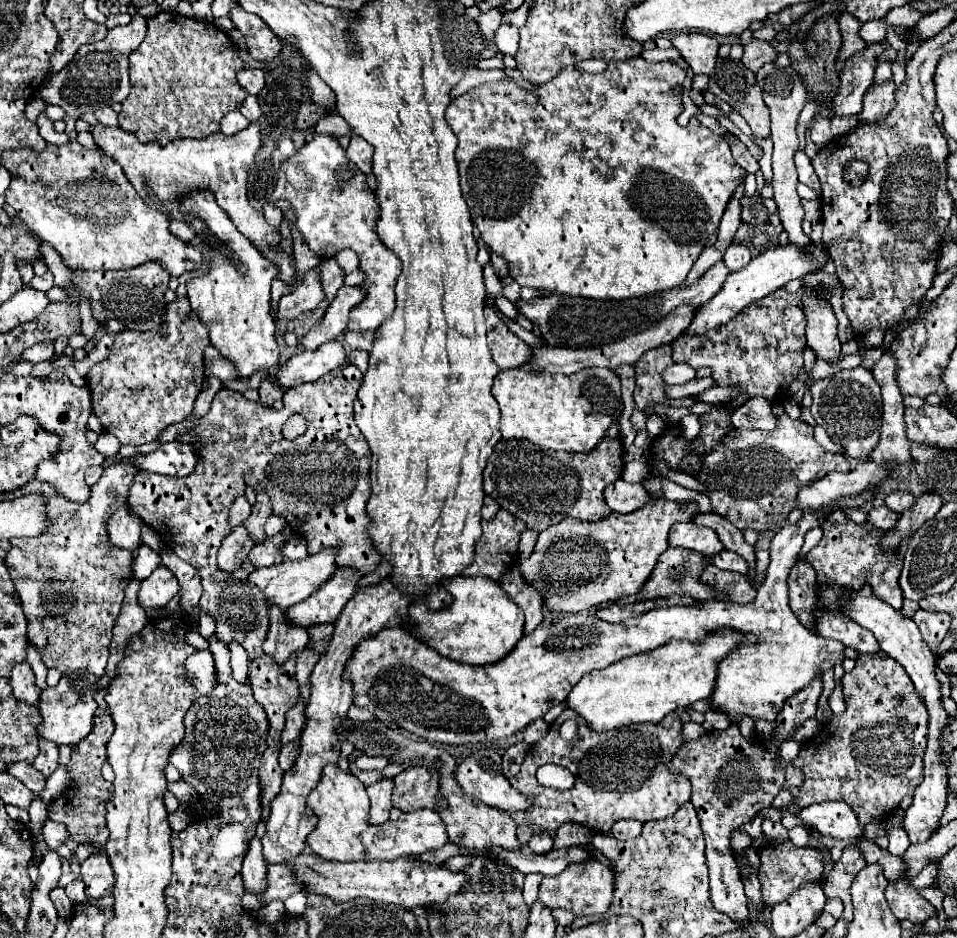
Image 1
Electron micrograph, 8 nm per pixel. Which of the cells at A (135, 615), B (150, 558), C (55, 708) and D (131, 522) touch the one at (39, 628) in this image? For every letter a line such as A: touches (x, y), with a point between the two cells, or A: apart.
A: touches (113, 626)
B: touches (131, 568)
C: touches (84, 670)
D: touches (108, 533)

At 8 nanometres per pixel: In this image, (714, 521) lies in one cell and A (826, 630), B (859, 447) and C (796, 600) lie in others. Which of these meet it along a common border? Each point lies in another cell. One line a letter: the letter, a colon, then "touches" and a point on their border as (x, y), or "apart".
A: apart
B: apart
C: apart

